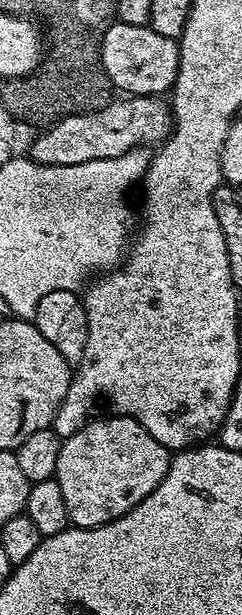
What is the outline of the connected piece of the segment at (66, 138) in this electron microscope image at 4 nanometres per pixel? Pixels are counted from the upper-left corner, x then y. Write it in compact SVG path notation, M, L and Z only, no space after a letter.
M154 94L119 96L97 112L74 114L73 116L65 116L60 122L52 122L42 132L36 133L39 135L31 142L29 157L31 161L46 166L72 166L73 164L85 164L89 160L116 158L130 150L158 147L171 137L172 129L173 115L171 107L162 97Z

